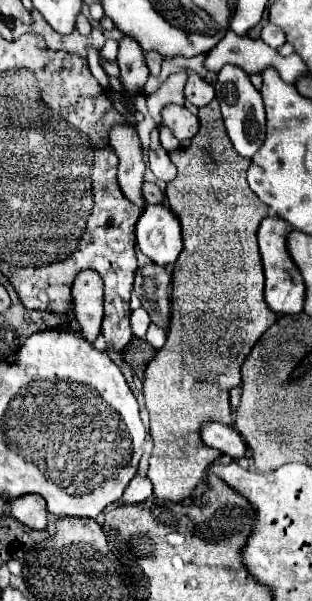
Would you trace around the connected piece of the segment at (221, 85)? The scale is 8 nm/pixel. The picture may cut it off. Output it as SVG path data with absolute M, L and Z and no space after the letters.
M228 64L220 70L214 90L216 90L216 100L220 102L220 108L222 108L226 134L230 136L236 152L240 156L252 158L264 144L264 136L266 136L266 114L264 114L264 104L262 104L260 92L252 86L248 74L242 72L242 68L236 68L232 64Z

